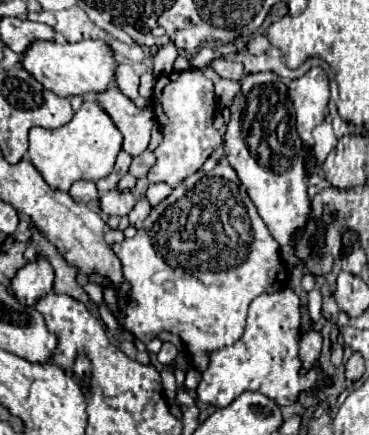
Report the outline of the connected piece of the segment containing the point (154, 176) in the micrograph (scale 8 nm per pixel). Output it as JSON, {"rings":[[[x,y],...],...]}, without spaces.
{"rings":[[[184,70],[160,76],[152,94],[152,110],[164,140],[154,150],[156,164],[148,170],[146,178],[150,184],[166,182],[176,188],[186,176],[200,170],[204,160],[222,144],[220,132],[212,126],[216,112],[214,84],[200,70]]]}

